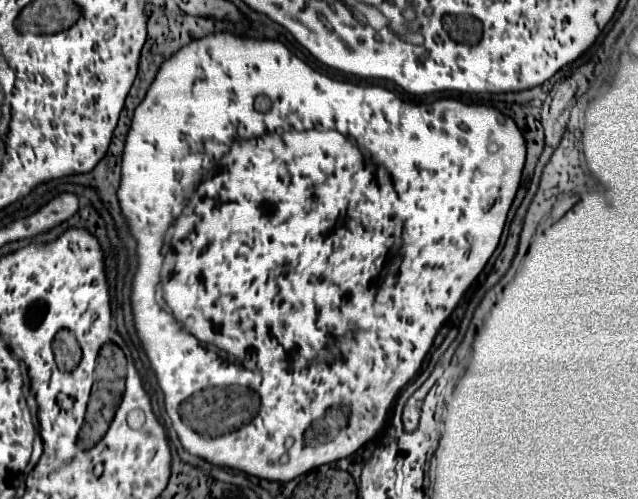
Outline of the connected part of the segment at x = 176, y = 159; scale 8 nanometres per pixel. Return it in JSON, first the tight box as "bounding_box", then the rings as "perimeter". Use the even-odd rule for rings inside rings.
{"bounding_box":[118,34,526,482],"perimeter":[[[214,34],[214,36],[206,36],[206,38],[202,38],[202,40],[194,40],[194,42],[190,42],[190,44],[188,44],[188,46],[184,46],[184,48],[180,48],[180,52],[176,52],[176,54],[174,54],[174,56],[172,56],[172,58],[170,58],[170,60],[166,60],[166,62],[164,62],[164,64],[162,64],[162,68],[160,68],[160,72],[158,72],[158,74],[156,74],[156,78],[154,78],[154,82],[152,82],[152,86],[150,86],[150,88],[148,88],[148,92],[146,92],[146,98],[144,98],[144,100],[142,100],[142,104],[140,104],[140,106],[138,106],[138,108],[136,108],[136,110],[134,110],[134,118],[132,118],[132,126],[130,126],[130,134],[128,134],[128,138],[126,138],[126,146],[124,146],[124,154],[122,154],[122,182],[120,182],[120,190],[118,190],[118,198],[120,198],[120,206],[122,206],[122,212],[124,212],[124,216],[126,216],[126,220],[128,220],[128,224],[130,224],[130,232],[132,232],[132,236],[134,236],[134,238],[136,238],[136,242],[138,242],[138,248],[136,248],[136,252],[138,252],[138,262],[140,262],[140,264],[138,264],[138,272],[136,272],[136,276],[134,276],[134,284],[132,284],[132,304],[134,304],[134,320],[136,320],[136,330],[138,330],[138,336],[140,336],[140,340],[142,340],[142,344],[144,344],[144,350],[146,350],[146,354],[148,354],[148,360],[150,360],[150,364],[152,364],[152,370],[154,370],[154,374],[156,374],[156,378],[158,378],[158,384],[160,384],[160,388],[162,388],[162,392],[164,392],[164,402],[166,402],[166,412],[168,412],[168,416],[170,416],[170,420],[172,420],[172,426],[174,426],[174,428],[176,428],[176,432],[178,432],[178,436],[180,436],[180,442],[182,442],[182,446],[184,446],[184,448],[186,448],[186,450],[188,450],[188,452],[190,452],[190,454],[192,454],[192,456],[200,456],[200,458],[204,458],[204,460],[208,460],[208,462],[212,462],[212,464],[218,464],[218,466],[230,466],[230,468],[236,468],[236,470],[242,470],[242,472],[248,472],[248,474],[252,474],[252,476],[258,476],[258,478],[266,478],[266,480],[282,480],[282,482],[288,482],[288,480],[294,480],[294,478],[296,478],[296,476],[300,476],[300,474],[304,474],[304,472],[308,472],[308,470],[312,470],[312,468],[318,468],[318,466],[322,466],[322,464],[330,464],[330,462],[334,462],[334,460],[340,460],[340,458],[346,458],[346,456],[350,456],[350,454],[352,454],[352,452],[356,452],[356,450],[358,450],[358,448],[360,448],[360,446],[362,446],[362,444],[364,444],[364,442],[368,442],[368,440],[370,440],[370,438],[372,438],[372,436],[374,436],[374,434],[376,434],[376,432],[378,432],[378,430],[380,430],[380,428],[382,428],[382,424],[384,424],[384,420],[386,420],[386,414],[388,414],[388,408],[390,408],[390,404],[392,404],[392,402],[394,402],[394,398],[396,398],[396,394],[398,394],[398,392],[400,392],[400,390],[402,390],[402,388],[404,388],[404,386],[406,386],[406,384],[408,384],[408,383],[409,383],[409,382],[410,382],[410,381],[411,381],[411,380],[413,380],[413,379],[414,379],[414,377],[416,377],[416,375],[417,375],[417,374],[418,374],[418,372],[419,372],[419,371],[420,371],[420,369],[421,369],[421,366],[422,366],[422,360],[424,360],[424,356],[426,356],[426,355],[427,355],[427,354],[428,354],[428,352],[430,352],[430,350],[431,350],[431,348],[432,348],[432,345],[433,345],[433,342],[434,342],[434,339],[435,339],[435,338],[436,338],[436,335],[437,335],[437,334],[438,334],[438,330],[440,330],[440,326],[442,326],[442,322],[444,322],[444,320],[446,320],[446,318],[448,318],[448,316],[450,316],[450,314],[452,314],[452,310],[454,310],[454,309],[455,309],[455,308],[456,308],[456,307],[457,307],[457,306],[458,306],[458,304],[459,304],[459,303],[460,303],[460,302],[461,302],[461,300],[462,300],[462,299],[463,299],[463,298],[464,298],[464,296],[465,296],[465,295],[466,295],[466,292],[467,292],[467,291],[468,291],[468,289],[469,289],[469,288],[470,288],[470,286],[471,286],[471,285],[472,285],[472,282],[474,282],[474,280],[477,280],[477,278],[478,278],[478,276],[479,276],[479,275],[480,275],[480,274],[481,274],[481,272],[482,272],[482,271],[483,271],[483,270],[484,270],[484,268],[485,268],[485,266],[486,266],[486,264],[487,264],[487,262],[488,262],[488,260],[490,260],[490,258],[491,258],[491,256],[492,256],[492,254],[494,254],[494,250],[496,250],[496,248],[498,248],[498,242],[500,242],[500,236],[502,236],[502,230],[504,230],[504,222],[506,222],[506,214],[508,214],[508,210],[510,210],[510,206],[512,206],[512,200],[514,200],[514,196],[516,196],[516,190],[518,190],[518,186],[520,186],[520,176],[522,176],[522,168],[524,168],[524,156],[526,156],[526,144],[524,144],[524,136],[522,136],[522,134],[520,134],[520,130],[518,130],[518,126],[516,126],[516,124],[514,124],[514,120],[512,120],[512,118],[508,118],[508,116],[504,116],[504,114],[500,114],[500,112],[498,112],[498,110],[494,110],[494,108],[486,108],[486,106],[468,106],[468,104],[462,104],[462,102],[461,102],[461,101],[459,101],[459,100],[454,100],[454,98],[449,98],[449,97],[445,97],[445,98],[444,98],[444,100],[436,100],[436,102],[425,102],[425,103],[413,103],[413,102],[404,102],[404,100],[402,100],[402,99],[400,99],[400,98],[398,98],[398,96],[396,96],[396,94],[394,94],[394,92],[390,92],[390,90],[386,90],[386,88],[384,88],[384,87],[381,87],[381,86],[377,86],[377,85],[370,85],[370,84],[361,84],[361,85],[360,85],[360,86],[356,86],[356,84],[352,84],[352,83],[350,83],[350,82],[340,82],[340,80],[332,80],[332,78],[328,78],[328,76],[324,76],[324,74],[320,74],[320,72],[316,72],[316,70],[314,70],[314,68],[310,68],[310,66],[308,66],[308,64],[306,64],[306,62],[302,62],[302,60],[300,60],[300,58],[298,58],[298,56],[294,56],[294,54],[292,54],[292,52],[290,52],[290,50],[288,50],[288,48],[286,48],[286,46],[284,46],[284,44],[282,44],[282,42],[276,42],[276,40],[252,40],[252,38],[238,38],[238,36],[232,36],[232,34]],[[258,96],[266,96],[266,98],[268,98],[268,100],[270,100],[270,110],[266,110],[266,112],[258,112],[258,110],[256,110],[256,108],[254,108],[254,100],[256,100],[256,98],[258,98]],[[360,152],[368,152],[368,156],[370,156],[370,160],[372,160],[372,164],[370,164],[370,160],[368,160],[368,162],[366,162],[366,160],[364,160],[364,156],[362,156],[362,154],[360,154]],[[342,168],[372,168],[372,172],[370,172],[370,180],[362,180],[362,184],[370,184],[370,188],[358,188],[358,184],[354,184],[354,176],[350,176],[350,188],[346,188],[346,204],[342,204]],[[394,200],[396,200],[396,202],[398,202],[398,216],[400,216],[400,220],[402,220],[402,224],[404,224],[404,228],[402,228],[402,224],[400,224],[400,220],[398,220],[398,216],[396,216],[396,212],[394,212]],[[166,228],[170,228],[170,232],[168,232],[168,234],[170,234],[170,250],[168,250],[168,252],[166,252],[166,251],[167,251],[167,249],[169,249],[169,246],[167,246],[167,245],[166,245],[166,244],[165,244],[165,243],[164,243],[164,236],[166,236]],[[400,234],[402,234],[402,254],[404,254],[404,256],[406,256],[406,258],[404,258],[404,260],[400,260],[400,256],[396,256],[396,260],[392,260],[392,246],[394,246],[394,242],[396,242],[396,240],[400,240]],[[290,252],[296,252],[296,258],[298,258],[298,256],[300,256],[300,258],[302,258],[302,260],[300,260],[300,264],[298,264],[298,266],[296,266],[296,274],[292,274],[292,270],[294,270],[294,264],[292,264],[292,258],[290,258],[290,256],[288,256],[288,254],[290,254]],[[160,270],[162,270],[162,280],[164,280],[164,300],[166,300],[166,306],[168,306],[168,308],[170,308],[170,312],[172,312],[172,314],[174,314],[174,316],[170,316],[170,312],[166,312],[166,311],[164,311],[164,303],[163,303],[163,300],[162,300],[162,284],[161,284],[161,283],[160,283],[160,282],[159,282],[159,277],[158,277],[158,276],[159,276],[159,273],[160,273]],[[368,306],[372,306],[372,308],[370,308],[370,314],[364,314],[364,310],[366,310],[366,308],[368,308]],[[364,316],[374,316],[374,322],[370,322],[370,324],[366,324],[366,322],[364,322],[364,320],[362,320],[362,318],[364,318]],[[208,342],[214,342],[214,344],[216,344],[216,348],[212,348],[212,346],[208,346]],[[218,384],[230,384],[230,388],[242,388],[242,396],[246,396],[246,404],[238,404],[238,412],[234,412],[234,416],[230,416],[230,428],[226,428],[226,432],[222,432],[222,436],[198,436],[198,432],[194,432],[194,428],[190,428],[190,424],[186,424],[186,420],[182,420],[182,414],[180,414],[180,406],[182,406],[182,400],[188,400],[188,398],[190,398],[190,396],[194,396],[194,392],[200,392],[200,390],[202,390],[202,388],[218,388]],[[256,394],[258,394],[258,398],[260,398],[260,406],[258,406],[258,408],[256,408],[256,402],[254,402],[254,396],[256,396]],[[342,402],[344,402],[344,404],[352,404],[352,418],[350,418],[350,424],[348,424],[348,426],[346,426],[346,430],[344,430],[344,432],[342,432],[342,434],[340,434],[340,438],[334,438],[334,440],[330,440],[330,442],[326,442],[326,444],[322,444],[322,442],[316,442],[316,444],[310,444],[310,442],[308,442],[308,438],[306,438],[306,436],[304,436],[304,432],[306,432],[306,430],[308,430],[308,428],[310,428],[310,426],[312,426],[312,422],[314,422],[314,420],[318,420],[318,418],[320,418],[320,416],[322,416],[322,414],[324,414],[324,412],[326,412],[326,410],[328,410],[328,406],[336,406],[336,404],[342,404]]]}

